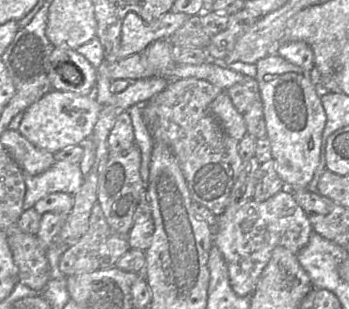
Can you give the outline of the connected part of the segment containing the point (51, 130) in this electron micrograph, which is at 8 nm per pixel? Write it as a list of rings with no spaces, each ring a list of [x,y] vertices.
[[[50,90],[23,112],[17,131],[38,148],[51,153],[83,144],[88,140],[98,119],[101,106],[93,96]]]

